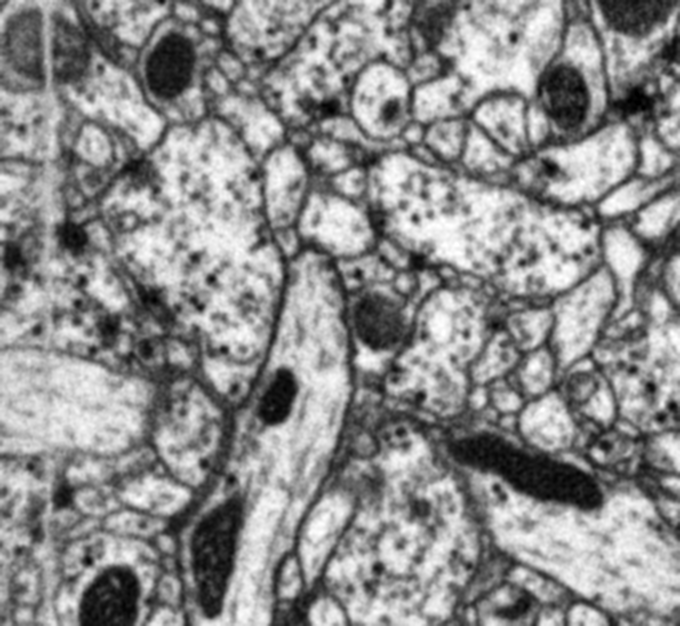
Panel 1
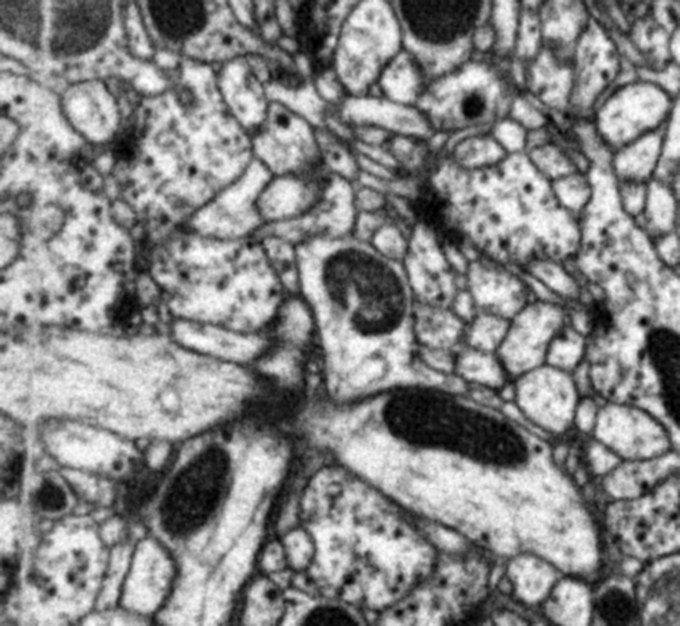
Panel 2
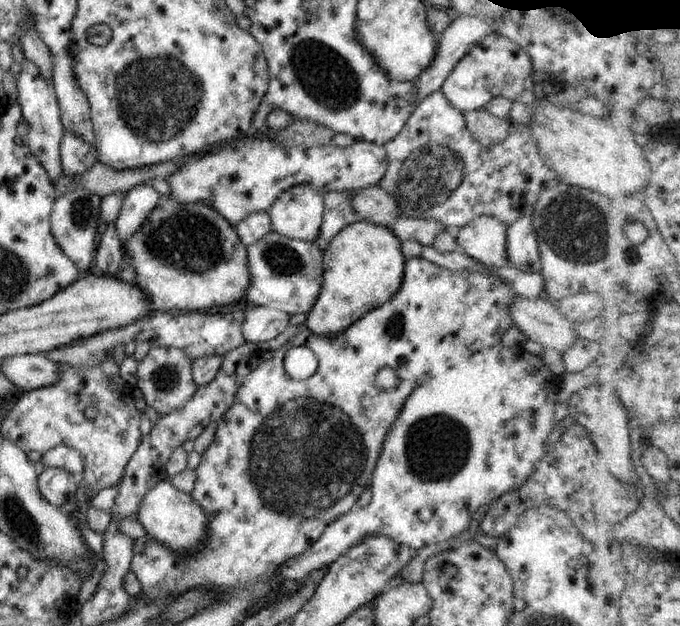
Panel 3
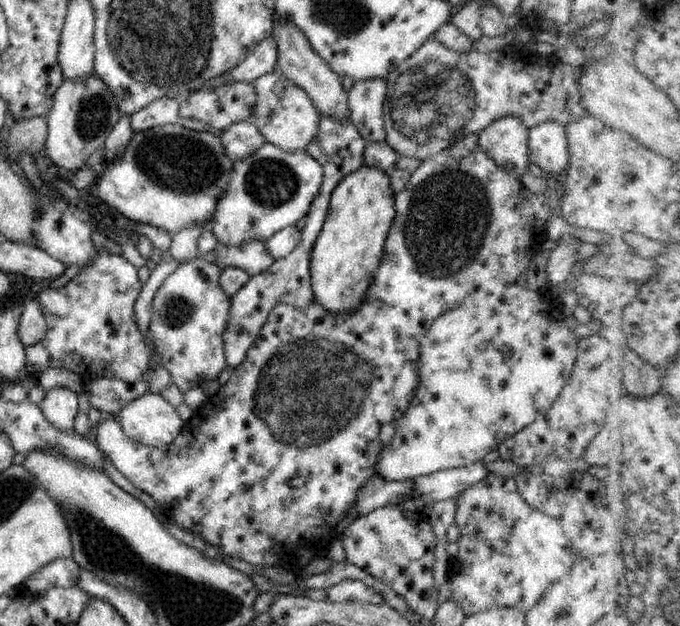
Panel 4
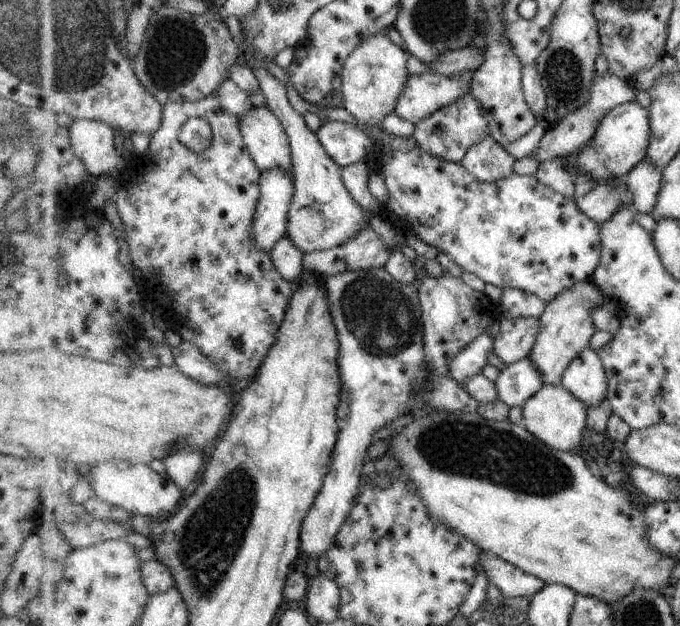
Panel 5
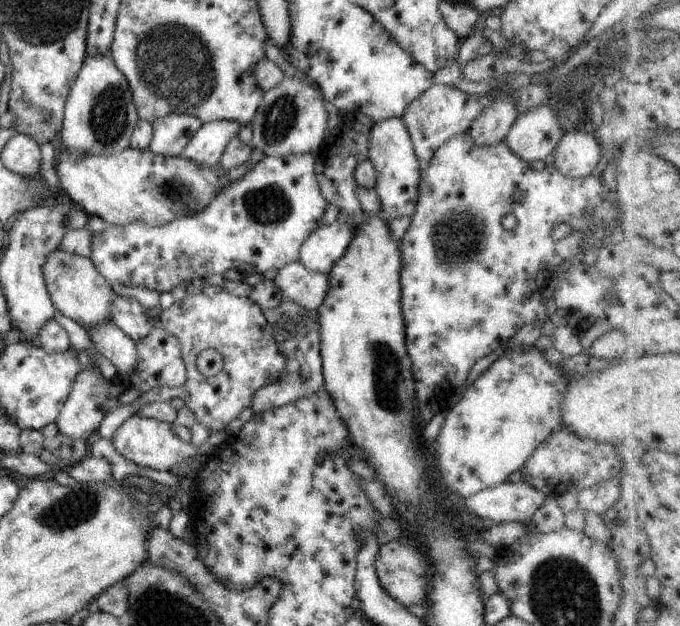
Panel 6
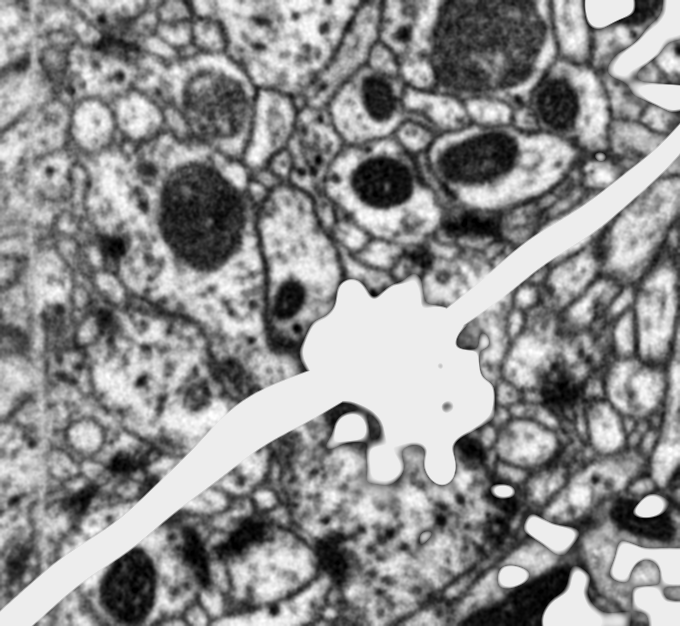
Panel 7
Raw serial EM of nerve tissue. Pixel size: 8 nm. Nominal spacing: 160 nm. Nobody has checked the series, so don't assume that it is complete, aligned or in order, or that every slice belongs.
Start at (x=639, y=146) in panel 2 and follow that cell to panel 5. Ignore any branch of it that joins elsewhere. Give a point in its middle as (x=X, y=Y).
(x=670, y=112)

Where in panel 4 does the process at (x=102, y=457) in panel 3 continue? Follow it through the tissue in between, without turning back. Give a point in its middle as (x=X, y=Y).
(x=90, y=326)

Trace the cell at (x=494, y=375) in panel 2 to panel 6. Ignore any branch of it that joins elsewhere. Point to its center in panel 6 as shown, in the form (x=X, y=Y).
(x=109, y=341)

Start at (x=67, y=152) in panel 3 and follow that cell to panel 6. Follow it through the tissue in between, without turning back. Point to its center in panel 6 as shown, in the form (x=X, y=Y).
(x=105, y=3)

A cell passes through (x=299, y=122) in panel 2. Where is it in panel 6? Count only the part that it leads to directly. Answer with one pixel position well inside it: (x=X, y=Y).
(x=441, y=111)

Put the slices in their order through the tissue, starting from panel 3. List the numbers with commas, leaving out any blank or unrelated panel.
3, 4, 7, 6, 1, 5, 2

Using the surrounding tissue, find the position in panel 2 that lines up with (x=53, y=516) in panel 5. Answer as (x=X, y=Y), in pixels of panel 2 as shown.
(x=33, y=483)

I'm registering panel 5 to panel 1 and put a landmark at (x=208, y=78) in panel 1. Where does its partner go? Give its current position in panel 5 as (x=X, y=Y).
(x=208, y=78)

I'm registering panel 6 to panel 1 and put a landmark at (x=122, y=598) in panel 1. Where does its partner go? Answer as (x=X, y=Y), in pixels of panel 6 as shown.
(x=557, y=598)

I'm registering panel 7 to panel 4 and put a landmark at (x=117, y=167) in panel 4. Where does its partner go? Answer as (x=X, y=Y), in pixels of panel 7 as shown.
(x=535, y=164)

